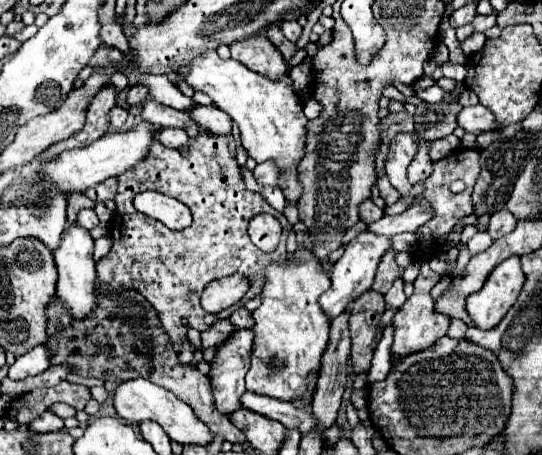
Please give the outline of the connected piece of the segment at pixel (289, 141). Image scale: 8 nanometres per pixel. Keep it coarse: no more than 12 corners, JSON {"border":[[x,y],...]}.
{"border":[[215,50],[187,84],[239,124],[257,164],[275,162],[287,204],[303,186],[307,122],[291,78],[273,82]]}

